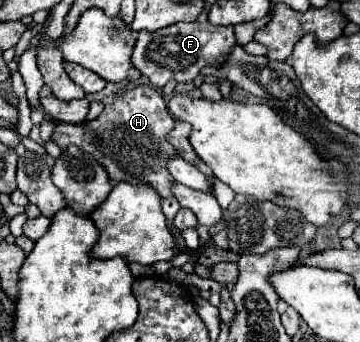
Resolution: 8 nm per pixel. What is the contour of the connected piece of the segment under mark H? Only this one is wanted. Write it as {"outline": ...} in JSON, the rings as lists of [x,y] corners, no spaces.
{"outline":[[[136,86],[120,94],[112,104],[106,104],[102,114],[86,124],[58,124],[52,140],[64,150],[70,144],[90,152],[100,164],[104,164],[112,182],[130,182],[134,186],[150,186],[160,196],[172,196],[170,186],[174,178],[166,170],[166,162],[176,154],[174,146],[166,140],[174,118],[170,116],[166,102],[152,86]]]}

